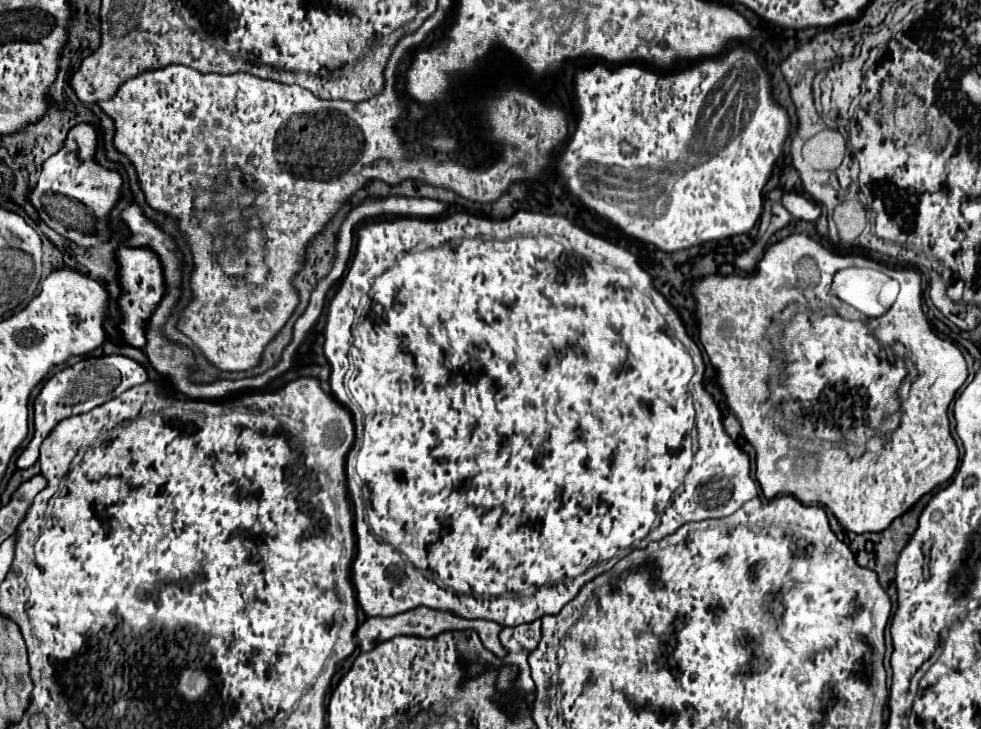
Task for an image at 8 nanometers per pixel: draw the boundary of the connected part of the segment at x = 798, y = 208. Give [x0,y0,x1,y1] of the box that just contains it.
[783,192,821,222]

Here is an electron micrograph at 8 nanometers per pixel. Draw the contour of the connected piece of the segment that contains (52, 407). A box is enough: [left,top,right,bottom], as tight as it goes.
[15,356,147,470]

